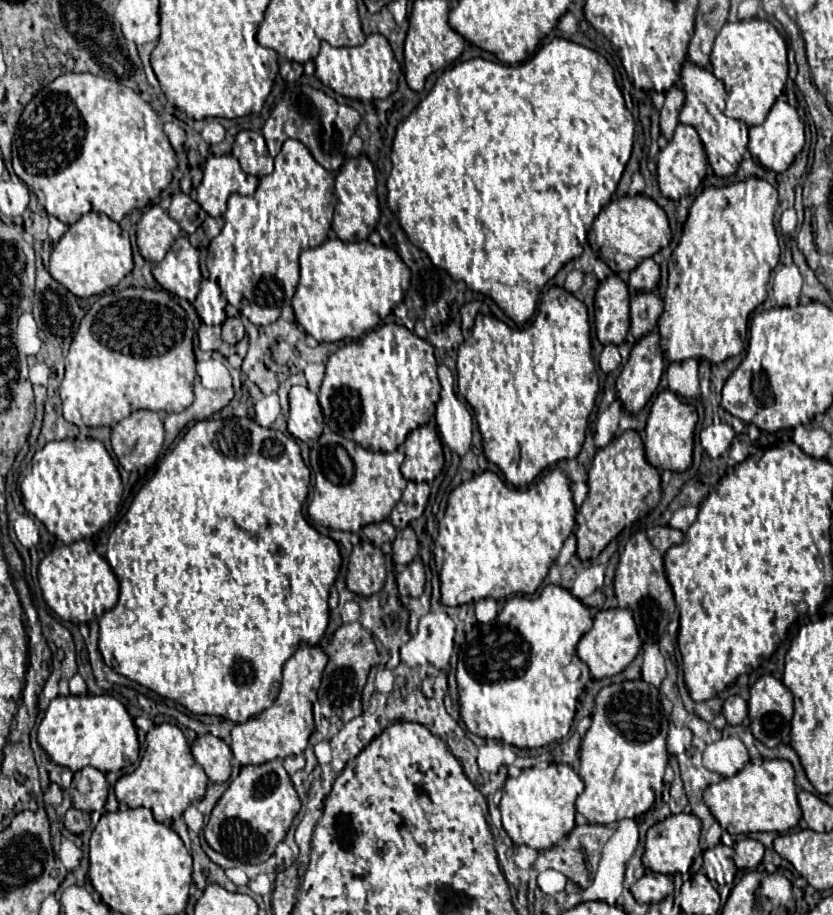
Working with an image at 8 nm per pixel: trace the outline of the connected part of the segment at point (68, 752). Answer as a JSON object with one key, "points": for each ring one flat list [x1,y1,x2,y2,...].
{"points":[[66,695,52,699,38,727,38,743,54,763,74,773,86,765,104,773,120,771,138,761,140,753,134,721,124,703,112,695]]}

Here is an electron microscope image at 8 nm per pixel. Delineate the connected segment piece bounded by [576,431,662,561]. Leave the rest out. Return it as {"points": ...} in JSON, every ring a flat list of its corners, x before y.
{"points":[[624,431,620,437,612,439,606,447,596,451,592,467,588,471,588,499,580,507,582,521,576,521,577,555,582,561,596,559,600,551,626,527,632,525,636,519,648,515,660,503,660,471,646,461,644,443,636,431]]}

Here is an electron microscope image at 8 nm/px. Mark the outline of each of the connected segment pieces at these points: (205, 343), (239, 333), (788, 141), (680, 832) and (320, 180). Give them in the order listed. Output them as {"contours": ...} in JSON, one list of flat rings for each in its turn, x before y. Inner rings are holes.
{"contours":[[[204,323,198,329,198,337,200,337,200,349,202,351,214,351,214,349,220,349,220,345,222,345,222,339,220,339,218,331,214,327,204,325]],[[236,317,226,319,222,324,221,337,229,345,238,343,244,337,244,325,242,325,242,321]],[[776,101,772,111,768,113,766,121,762,125,750,127,748,132,748,150,754,155,754,159,760,161,766,169,772,169,776,173,782,173,790,167,794,157,802,151,804,147,804,123,800,121,798,113,794,107,790,107,784,101]],[[688,813,670,815,668,819,658,821,646,833,646,843,644,843,646,851,642,855,644,867,652,869,654,873,664,873,664,875,676,875,676,873,686,875,697,853,702,853,699,847,700,834,700,820,696,819,694,815,688,815]],[[286,139,274,159,274,171,260,179,254,195,232,195,224,215,224,227,208,245,208,279,215,280,228,303,246,315,254,325,268,325,280,317,284,305,290,305,298,285,298,257,304,249,318,247,328,237,334,214,334,177,310,155,308,147,296,139]]]}

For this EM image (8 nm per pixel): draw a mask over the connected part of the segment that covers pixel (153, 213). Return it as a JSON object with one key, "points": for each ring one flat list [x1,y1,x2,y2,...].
{"points":[[154,205,148,211,144,211,136,225,136,243,140,255,150,263,162,261,170,245,180,235,180,225,174,219,170,219,168,211,164,211,160,205]]}

